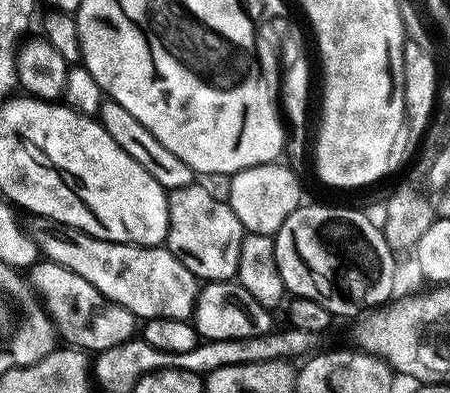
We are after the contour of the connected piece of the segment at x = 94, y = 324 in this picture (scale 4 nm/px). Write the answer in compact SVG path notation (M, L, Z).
M48 259L38 260L32 266L32 273L32 286L43 298L56 332L65 340L62 342L98 355L107 348L123 345L138 332L139 321L133 316L133 312L104 297L98 289L91 287L91 283L87 283L87 279L83 279L83 275L75 275L75 271Z

